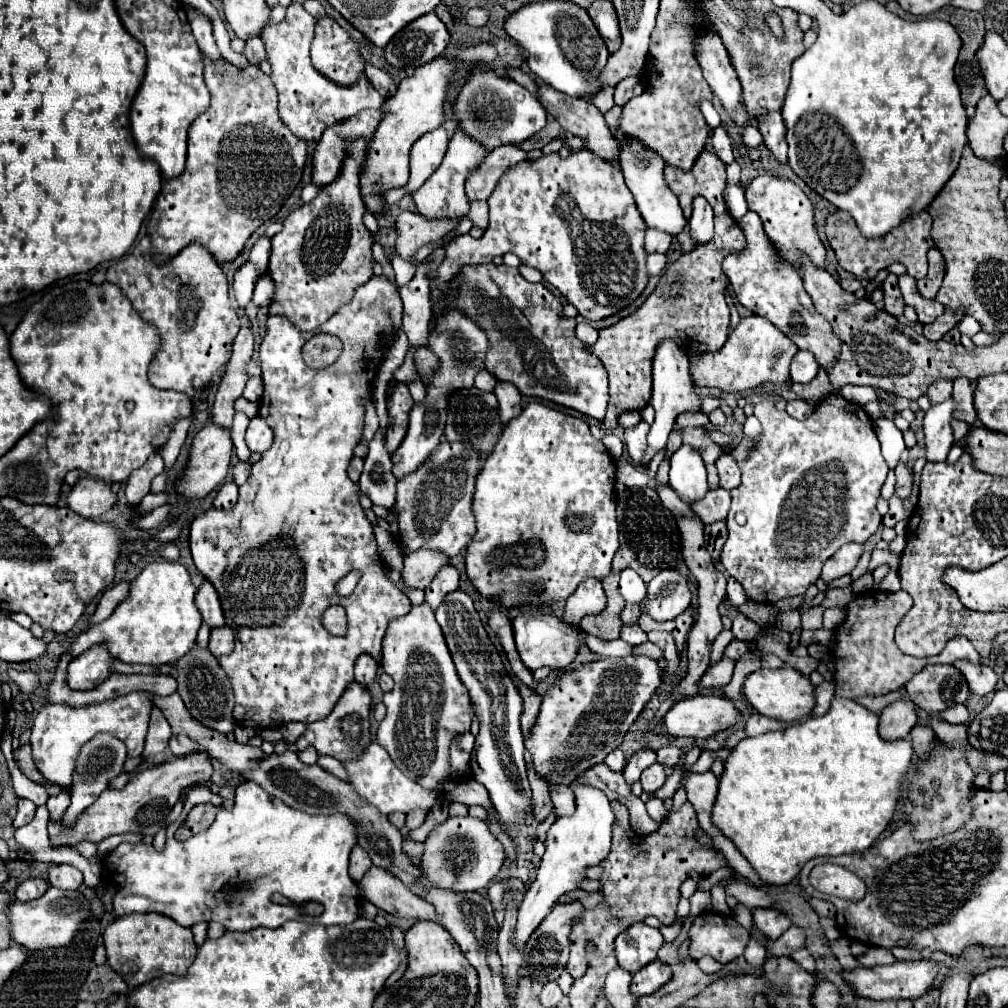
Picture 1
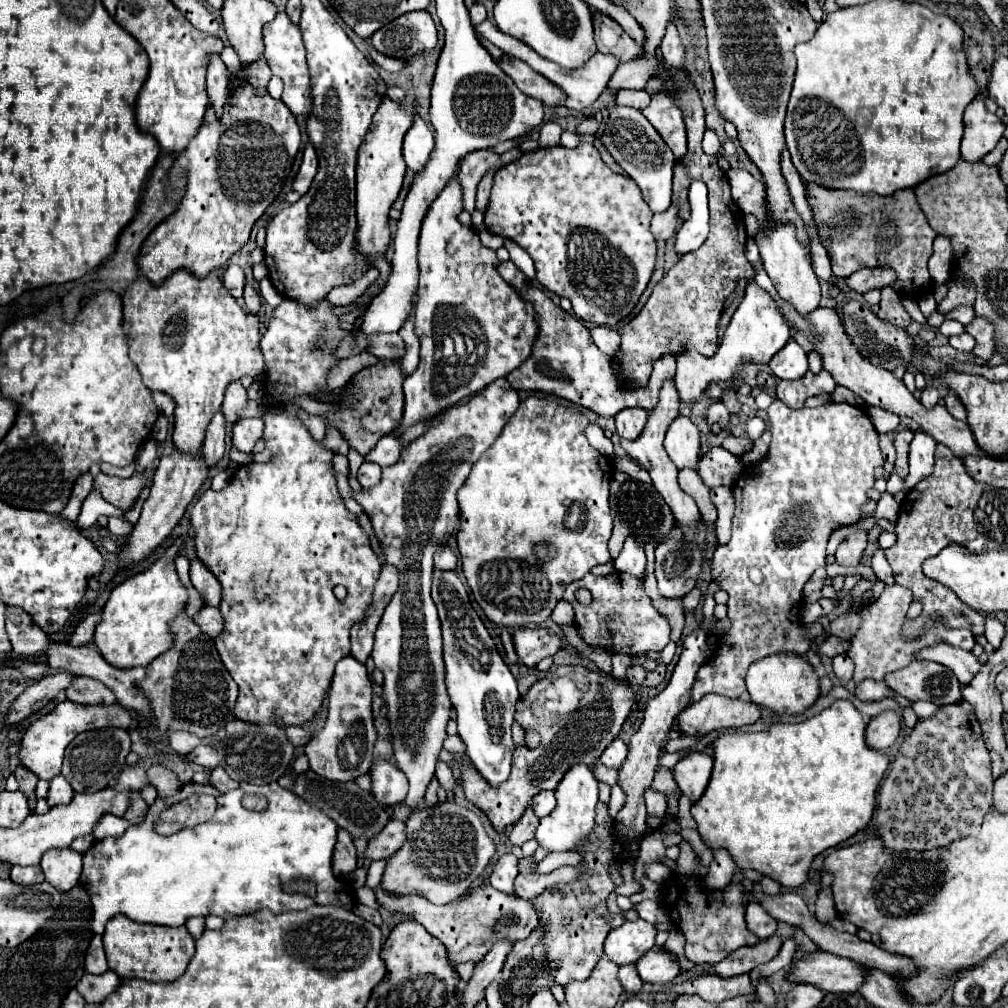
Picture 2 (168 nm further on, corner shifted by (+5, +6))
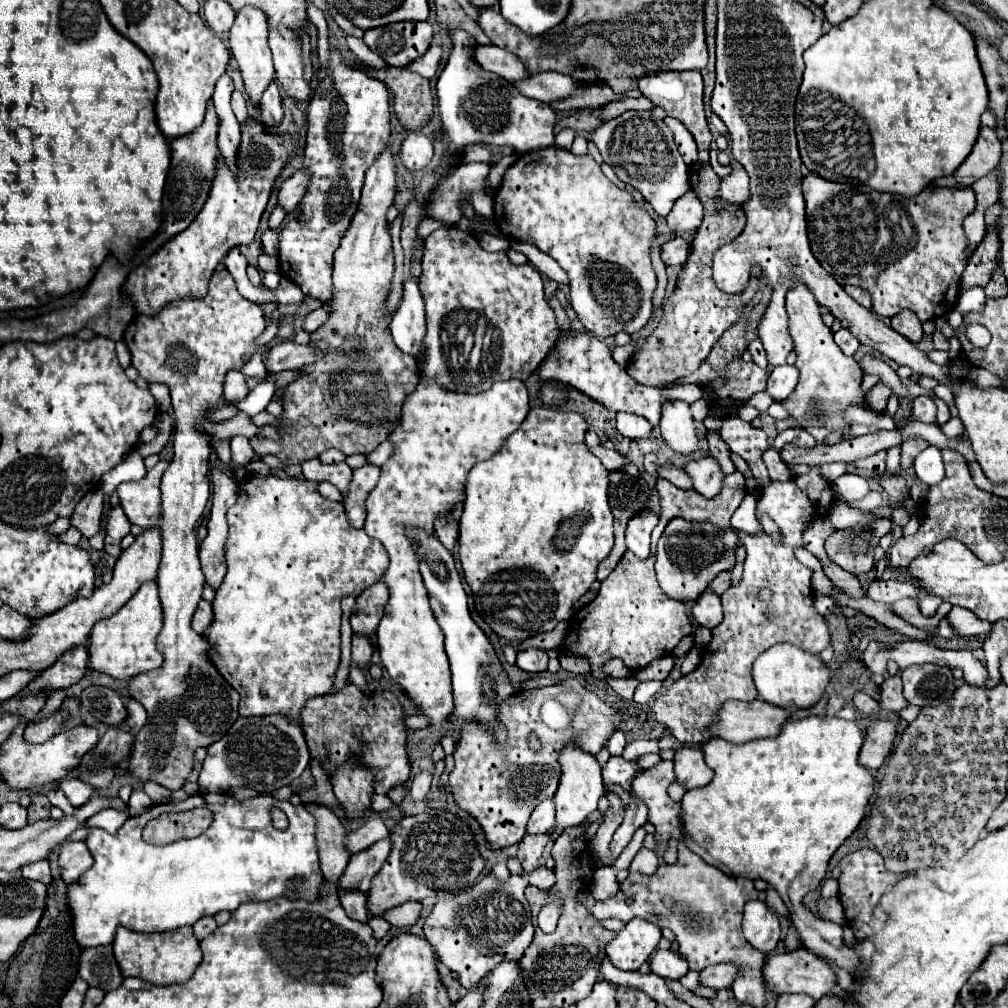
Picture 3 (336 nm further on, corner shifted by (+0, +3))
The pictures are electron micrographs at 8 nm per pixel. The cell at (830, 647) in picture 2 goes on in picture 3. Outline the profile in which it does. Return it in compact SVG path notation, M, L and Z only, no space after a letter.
M916 664L902 672L904 680L904 698L908 704L936 706L948 700L954 690L954 676L950 668L936 666L936 664Z

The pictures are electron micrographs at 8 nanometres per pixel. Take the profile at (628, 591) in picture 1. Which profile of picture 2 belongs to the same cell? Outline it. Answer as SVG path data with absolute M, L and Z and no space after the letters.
M627 539L623 551L615 559L617 573L631 573L633 577L641 577L645 573L645 553L643 547L635 539Z

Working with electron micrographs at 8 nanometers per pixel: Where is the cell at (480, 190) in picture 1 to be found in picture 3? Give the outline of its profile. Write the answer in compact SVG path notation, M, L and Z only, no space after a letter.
M472 162L454 168L448 174L448 180L440 184L440 192L436 192L436 200L432 200L432 212L428 218L440 220L448 226L456 224L462 218L462 196L470 196L470 206L476 214L484 218L494 216L494 198L484 192L484 178L488 176L490 166Z

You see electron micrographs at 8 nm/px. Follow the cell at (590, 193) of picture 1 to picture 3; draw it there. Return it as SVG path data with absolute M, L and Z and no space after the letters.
M550 146L522 154L504 174L494 196L494 224L508 240L536 244L544 254L552 256L570 276L570 304L584 328L608 338L618 332L634 334L644 328L652 316L652 294L656 290L656 274L650 260L650 244L654 238L654 220L630 196L630 192L612 184L600 170L600 164L588 156L574 156L568 150Z

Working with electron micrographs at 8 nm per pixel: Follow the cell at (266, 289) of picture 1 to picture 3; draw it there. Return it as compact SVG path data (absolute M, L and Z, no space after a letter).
M262 254L258 258L258 268L262 272L278 272L280 270L280 264L278 264L278 256L268 256L268 254Z

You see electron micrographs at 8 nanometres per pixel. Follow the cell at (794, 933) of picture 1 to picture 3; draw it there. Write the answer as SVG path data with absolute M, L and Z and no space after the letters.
M716 964L716 966L708 966L700 972L700 984L708 986L712 990L722 990L722 988L730 988L730 984L734 982L738 974L738 968L734 964Z

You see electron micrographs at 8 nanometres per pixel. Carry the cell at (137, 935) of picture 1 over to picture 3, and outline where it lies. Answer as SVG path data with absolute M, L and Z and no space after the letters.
M118 926L112 946L114 946L116 962L124 976L142 978L154 986L184 984L202 962L200 944L192 932L192 926L184 926L170 932L158 932L158 934L138 934L126 930L124 926Z

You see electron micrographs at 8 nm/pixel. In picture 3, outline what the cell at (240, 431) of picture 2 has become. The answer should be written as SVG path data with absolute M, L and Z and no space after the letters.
M236 436L230 440L230 444L232 444L232 464L246 466L254 458L254 450L252 450L248 438Z

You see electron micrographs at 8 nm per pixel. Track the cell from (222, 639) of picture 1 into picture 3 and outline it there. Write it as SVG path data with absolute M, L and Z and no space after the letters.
M202 598L200 604L198 604L198 608L196 608L196 612L194 612L192 628L202 634L210 626L210 622L212 622L212 604Z

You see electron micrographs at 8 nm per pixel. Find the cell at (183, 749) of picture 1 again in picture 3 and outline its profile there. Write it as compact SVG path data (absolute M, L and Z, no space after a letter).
M256 716L238 718L232 728L208 748L208 756L202 764L198 786L202 794L220 792L226 794L234 786L248 786L258 792L272 792L282 786L290 786L310 762L304 732L298 724L292 724L286 716Z

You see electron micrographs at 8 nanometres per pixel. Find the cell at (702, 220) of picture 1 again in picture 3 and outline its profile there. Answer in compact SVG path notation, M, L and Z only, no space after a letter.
M672 238L662 244L662 262L666 266L684 264L688 260L688 252L690 252L690 246L682 238Z

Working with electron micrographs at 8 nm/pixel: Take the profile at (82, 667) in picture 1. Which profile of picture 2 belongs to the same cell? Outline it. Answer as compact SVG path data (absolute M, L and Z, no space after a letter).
M61 671L55 675L47 675L41 681L29 685L11 705L9 715L7 715L7 725L15 725L19 721L23 721L25 717L29 717L33 711L39 711L45 703L49 703L59 691L67 689L67 685L71 685L75 679L73 673Z

